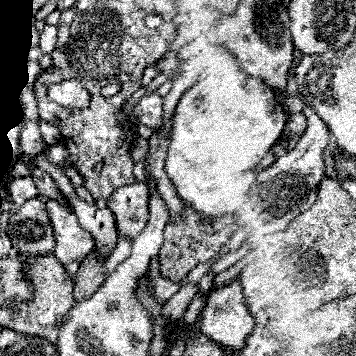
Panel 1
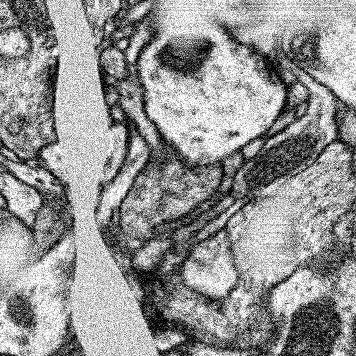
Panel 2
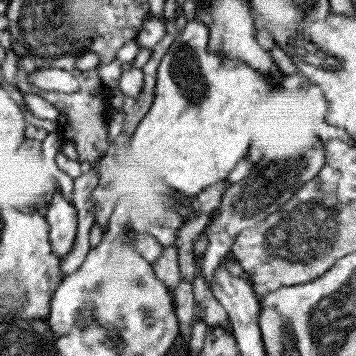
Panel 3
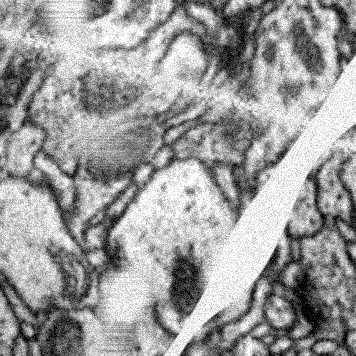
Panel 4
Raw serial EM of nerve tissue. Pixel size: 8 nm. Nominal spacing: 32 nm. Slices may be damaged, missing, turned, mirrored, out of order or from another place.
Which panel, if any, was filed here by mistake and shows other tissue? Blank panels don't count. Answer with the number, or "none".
none

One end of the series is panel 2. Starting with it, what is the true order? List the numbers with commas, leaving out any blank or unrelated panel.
2, 1, 4, 3

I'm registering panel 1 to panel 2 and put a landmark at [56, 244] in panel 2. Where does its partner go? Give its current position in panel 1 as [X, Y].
[103, 288]

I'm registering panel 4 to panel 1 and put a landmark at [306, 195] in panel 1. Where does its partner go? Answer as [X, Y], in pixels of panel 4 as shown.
[89, 158]

